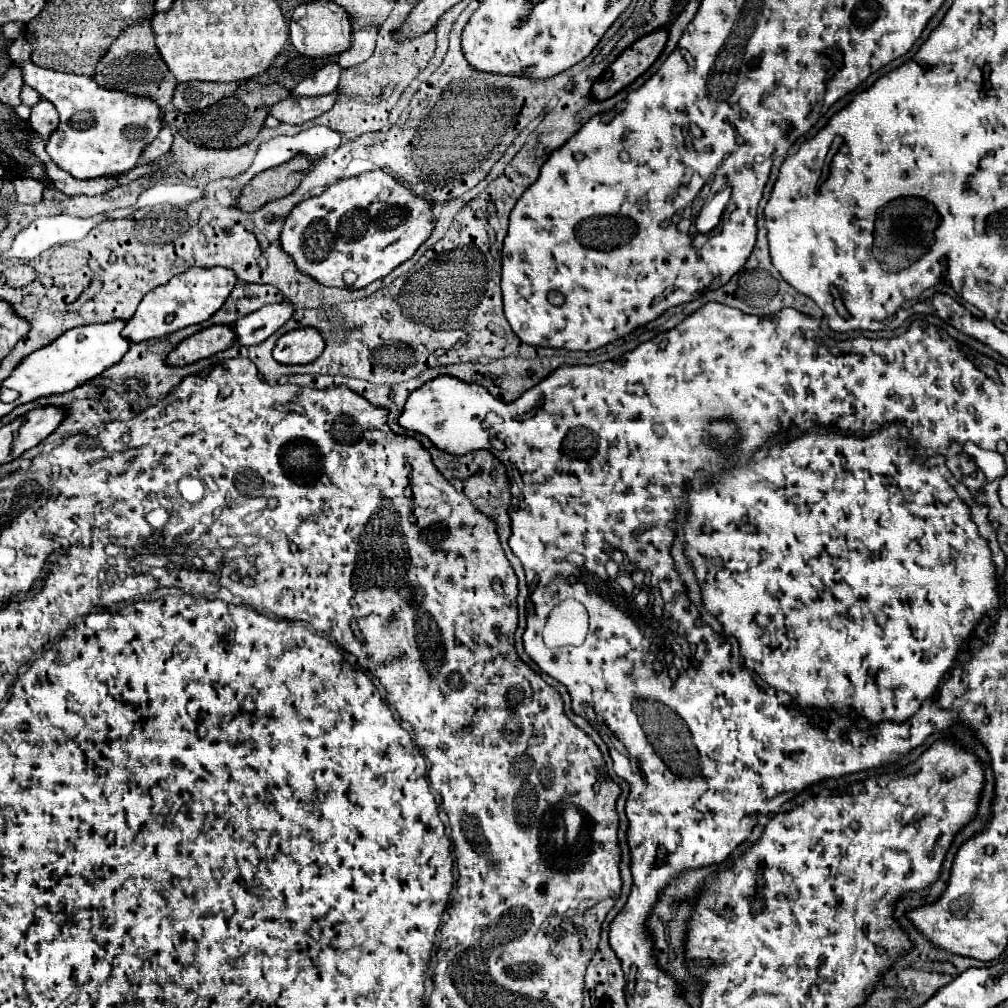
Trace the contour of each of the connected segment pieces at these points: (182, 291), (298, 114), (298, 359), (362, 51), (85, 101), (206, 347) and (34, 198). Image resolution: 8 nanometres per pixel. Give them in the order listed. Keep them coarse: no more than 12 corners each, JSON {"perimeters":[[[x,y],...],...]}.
{"perimeters":[[[189,268],[141,300],[131,344],[201,324],[225,304],[229,268]],[[335,92],[313,100],[289,96],[271,108],[285,124],[303,124],[331,110]],[[299,328],[277,340],[279,364],[309,364],[325,342],[317,330]],[[377,26],[355,30],[339,66],[365,62],[375,50]],[[43,70],[61,116],[45,150],[75,178],[135,168],[163,128],[151,96]],[[231,326],[185,338],[165,362],[187,366],[235,344]],[[33,178],[13,180],[18,202],[36,205],[45,188]]]}

